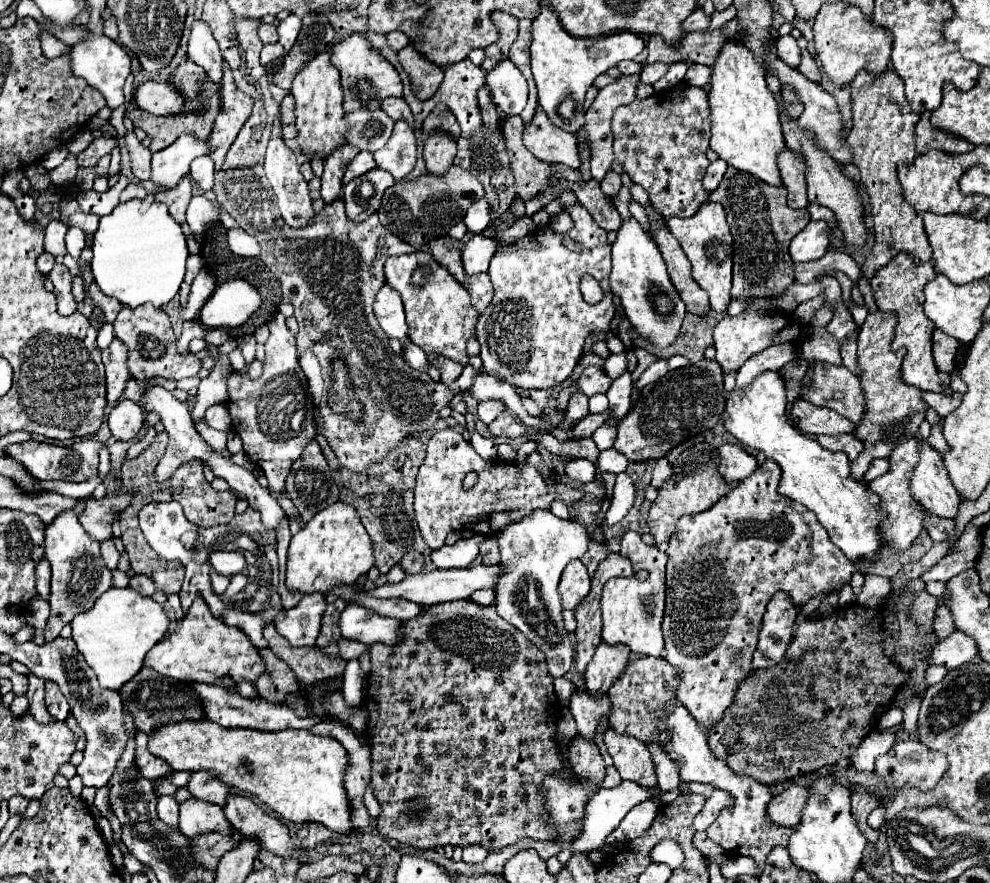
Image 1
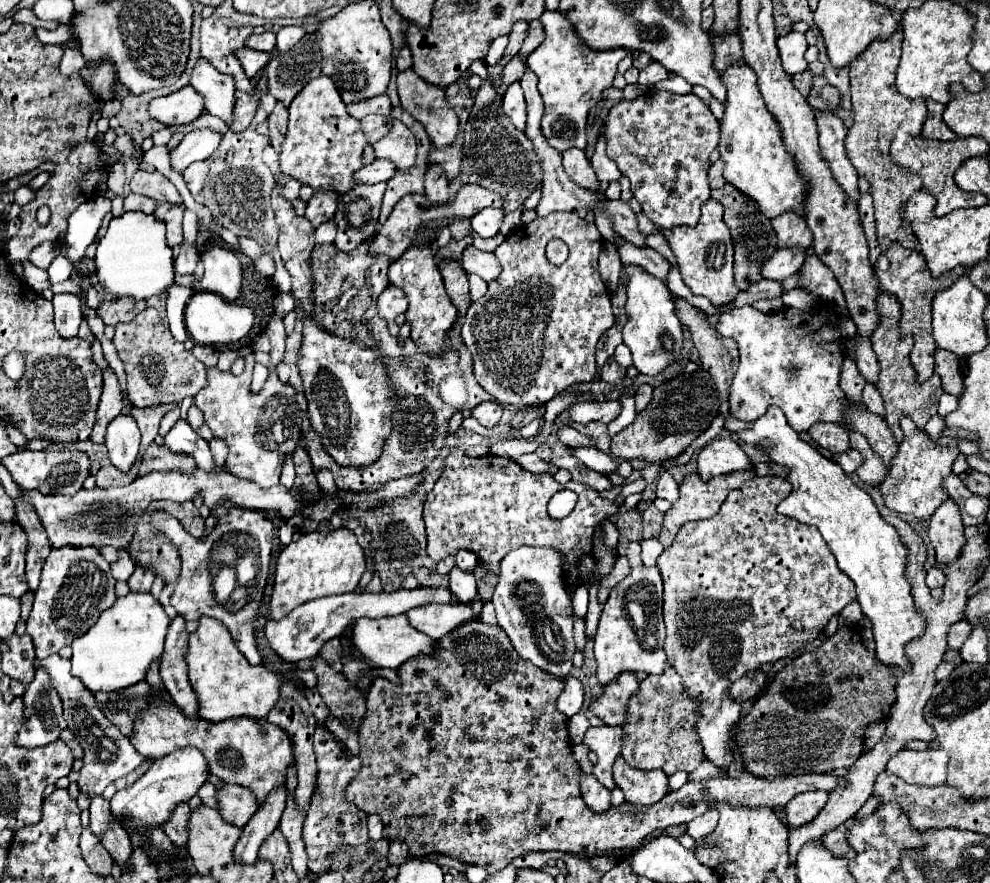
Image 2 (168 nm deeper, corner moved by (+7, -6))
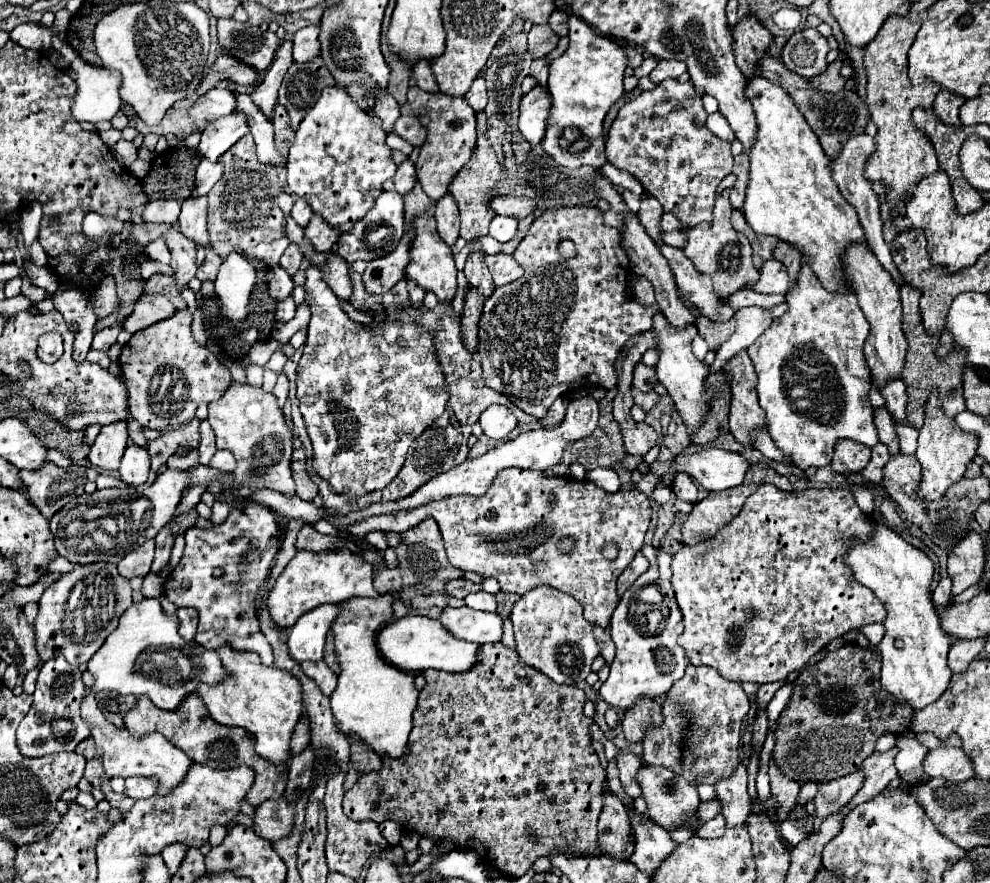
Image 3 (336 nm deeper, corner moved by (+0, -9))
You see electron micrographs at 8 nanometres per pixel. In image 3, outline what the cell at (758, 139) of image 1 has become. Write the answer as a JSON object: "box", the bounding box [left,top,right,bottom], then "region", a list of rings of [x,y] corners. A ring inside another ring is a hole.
{"box":[742,76,864,292],"region":[[[762,76],[750,78],[744,94],[752,102],[758,122],[756,140],[746,152],[750,158],[746,200],[742,208],[746,222],[754,232],[776,236],[810,256],[810,266],[822,286],[836,292],[846,284],[840,266],[844,246],[864,242],[864,230],[856,210],[840,194],[830,174],[830,158],[802,114],[794,110],[790,96],[778,84],[772,84]]]}

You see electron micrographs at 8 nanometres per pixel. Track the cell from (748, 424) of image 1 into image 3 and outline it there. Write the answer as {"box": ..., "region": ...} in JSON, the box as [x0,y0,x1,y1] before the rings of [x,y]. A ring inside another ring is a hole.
{"box":[844,520,952,710],"region":[[[872,520],[872,526],[874,532],[868,540],[848,540],[844,562],[852,570],[854,578],[868,586],[886,608],[886,618],[882,622],[886,632],[878,644],[882,656],[882,686],[898,700],[920,710],[944,694],[952,676],[946,664],[950,642],[930,600],[934,564],[922,550],[908,544],[898,532],[890,530],[882,522]]]}

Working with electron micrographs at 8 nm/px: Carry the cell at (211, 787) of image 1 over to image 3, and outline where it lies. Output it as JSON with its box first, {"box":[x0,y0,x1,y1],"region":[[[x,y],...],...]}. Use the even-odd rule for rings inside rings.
{"box":[252,798,294,840],"region":[[[286,798],[266,800],[254,808],[252,830],[266,840],[278,840],[286,836],[294,822],[294,806]]]}

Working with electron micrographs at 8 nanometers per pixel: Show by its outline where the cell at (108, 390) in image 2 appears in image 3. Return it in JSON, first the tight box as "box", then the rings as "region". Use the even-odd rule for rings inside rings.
{"box":[88,420,128,470],"region":[[[120,420],[114,424],[102,426],[96,442],[90,446],[88,460],[94,466],[100,466],[104,470],[118,470],[126,444],[128,444],[126,422]]]}

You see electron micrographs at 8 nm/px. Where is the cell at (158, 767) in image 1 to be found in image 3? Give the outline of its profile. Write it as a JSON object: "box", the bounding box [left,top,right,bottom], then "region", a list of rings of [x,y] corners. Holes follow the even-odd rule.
{"box":[124,778,158,800],"region":[[[128,778],[124,794],[138,800],[138,798],[154,796],[156,790],[158,790],[158,780],[156,778]]]}

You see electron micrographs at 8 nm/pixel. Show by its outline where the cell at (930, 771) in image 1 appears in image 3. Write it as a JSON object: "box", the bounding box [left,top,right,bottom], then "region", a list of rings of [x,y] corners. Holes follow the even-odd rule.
{"box":[922,748,974,782],"region":[[[936,748],[930,750],[922,762],[928,778],[946,778],[950,782],[964,782],[974,776],[974,768],[962,748]]]}

